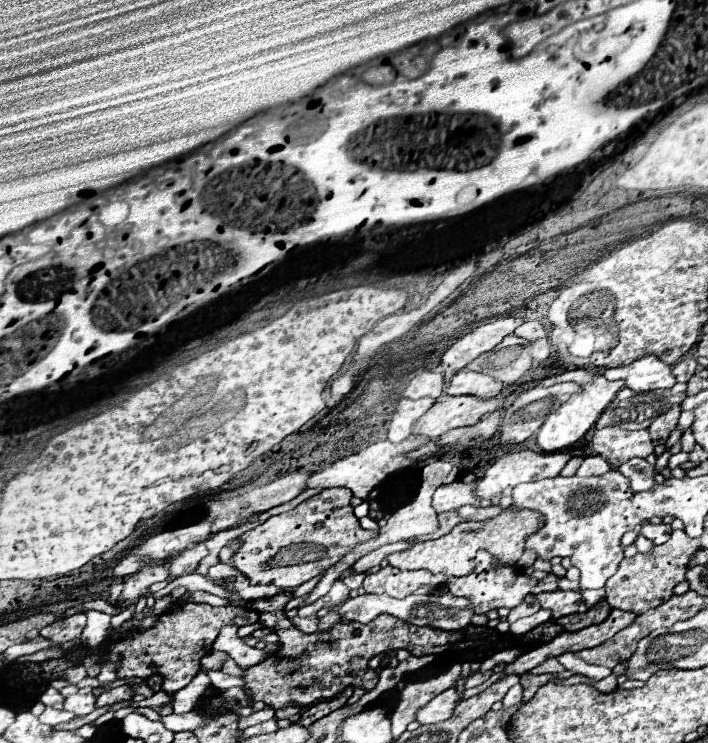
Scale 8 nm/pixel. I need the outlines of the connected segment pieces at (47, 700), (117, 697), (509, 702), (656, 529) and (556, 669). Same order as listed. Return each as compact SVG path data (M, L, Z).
M47 688L43 694L41 694L41 698L39 698L45 706L51 706L51 708L63 708L63 696L59 694L59 690L55 690L55 688Z
M121 684L117 688L109 688L109 690L103 690L99 696L97 696L97 706L107 706L107 704L115 704L115 702L123 702L123 700L131 700L135 694L131 690L129 684Z
M520 683L511 687L510 690L503 698L503 710L507 710L507 708L513 708L513 706L517 706L517 704L521 704L523 697L523 687Z
M663 522L661 524L645 524L641 528L641 534L645 538L649 538L653 544L665 544L669 540L671 532L673 532L673 528L669 524L663 524Z
M549 658L543 664L531 670L533 674L558 674L563 672L565 667L557 660L557 658Z

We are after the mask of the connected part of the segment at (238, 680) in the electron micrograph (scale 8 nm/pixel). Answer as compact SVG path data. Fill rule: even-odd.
M201 665L201 670L207 672L212 686L219 690L226 690L235 686L245 689L245 682L241 677L226 675L221 670L205 670L203 665Z

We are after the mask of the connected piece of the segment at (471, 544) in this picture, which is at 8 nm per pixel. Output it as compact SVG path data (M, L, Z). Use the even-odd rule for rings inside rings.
M505 508L497 518L485 522L461 522L449 534L411 546L409 550L387 556L387 562L401 570L429 570L445 576L467 576L471 572L471 560L479 550L487 550L499 564L517 566L523 556L523 542L527 534L533 534L541 526L541 516L529 510Z

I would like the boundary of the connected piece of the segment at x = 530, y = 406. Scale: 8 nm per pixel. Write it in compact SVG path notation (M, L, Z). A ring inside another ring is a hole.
M563 382L555 386L535 386L523 392L507 410L501 424L501 444L523 442L539 430L547 414L557 410L571 394L579 394L583 388L575 382Z

